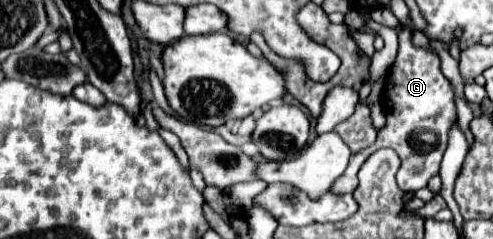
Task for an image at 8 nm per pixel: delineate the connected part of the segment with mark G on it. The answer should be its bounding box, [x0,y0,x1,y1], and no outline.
[331,30,457,194]

